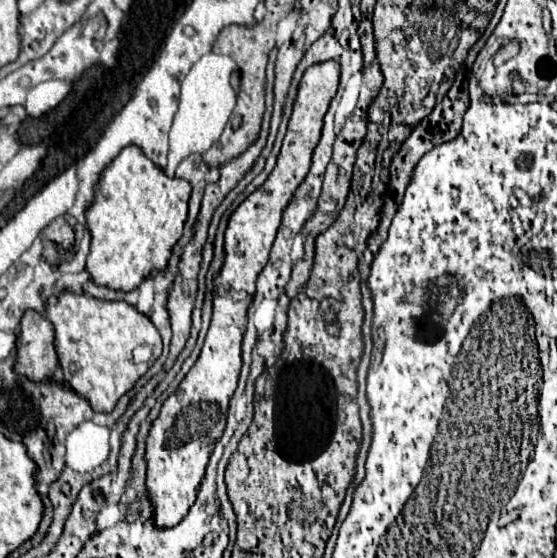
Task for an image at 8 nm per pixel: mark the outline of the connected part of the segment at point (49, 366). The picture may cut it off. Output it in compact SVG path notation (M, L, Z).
M27 310L21 318L21 332L17 336L17 342L15 342L15 348L17 348L17 356L15 356L15 366L13 370L27 376L29 380L35 380L35 382L47 382L55 368L59 366L59 360L57 360L57 352L55 352L55 344L53 344L53 338L55 338L55 332L53 332L53 324L39 312L35 310Z

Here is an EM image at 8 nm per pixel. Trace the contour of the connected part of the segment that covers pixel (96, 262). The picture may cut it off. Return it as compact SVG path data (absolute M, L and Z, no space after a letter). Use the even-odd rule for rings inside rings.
M131 144L119 152L117 158L101 172L99 182L95 186L95 198L91 206L85 210L87 228L91 232L91 246L85 270L91 280L99 286L107 286L113 290L131 292L135 290L145 276L153 270L163 270L169 262L171 246L183 234L183 222L187 218L187 202L189 202L191 186L187 180L169 178L161 168L157 168L139 146Z

